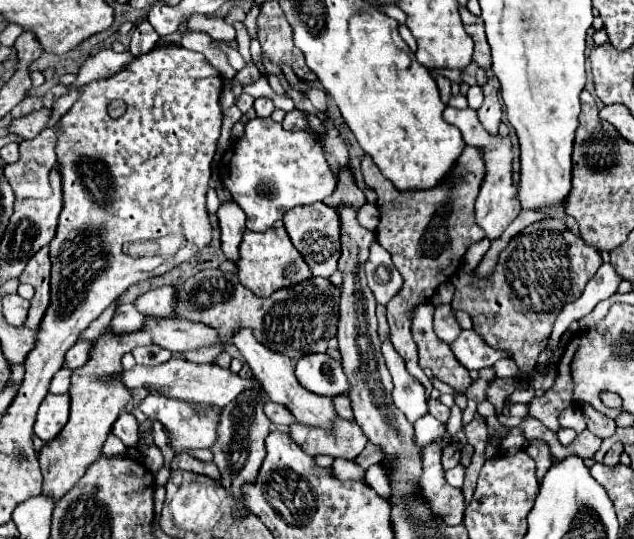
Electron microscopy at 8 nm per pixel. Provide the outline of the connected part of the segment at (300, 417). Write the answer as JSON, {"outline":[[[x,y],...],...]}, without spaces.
{"outline":[[[238,329],[232,335],[232,343],[238,347],[238,351],[242,353],[244,361],[250,365],[254,377],[260,381],[260,385],[264,387],[264,391],[268,393],[268,399],[274,403],[282,403],[286,405],[292,415],[296,417],[298,423],[304,425],[318,425],[318,427],[332,427],[332,421],[336,417],[334,411],[334,403],[332,397],[316,397],[316,393],[308,393],[294,377],[294,361],[284,357],[282,353],[274,353],[272,349],[260,345],[254,337],[252,337],[252,329]]]}

